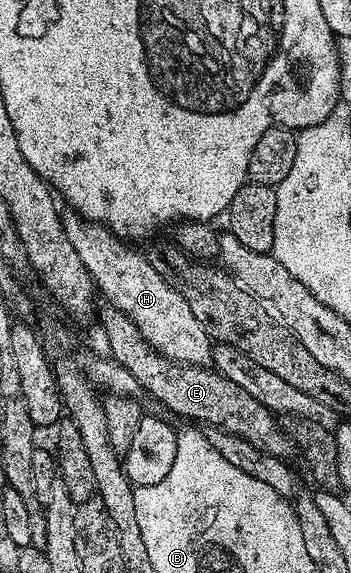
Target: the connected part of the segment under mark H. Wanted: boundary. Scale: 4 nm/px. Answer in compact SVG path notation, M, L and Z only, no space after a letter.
M66 211L61 217L63 230L91 274L96 291L105 295L105 304L127 314L139 334L161 356L177 364L205 366L211 360L211 332L199 322L198 309L187 306L187 298L169 284L148 255L140 256L128 243L114 236L103 224L84 220L78 212Z

